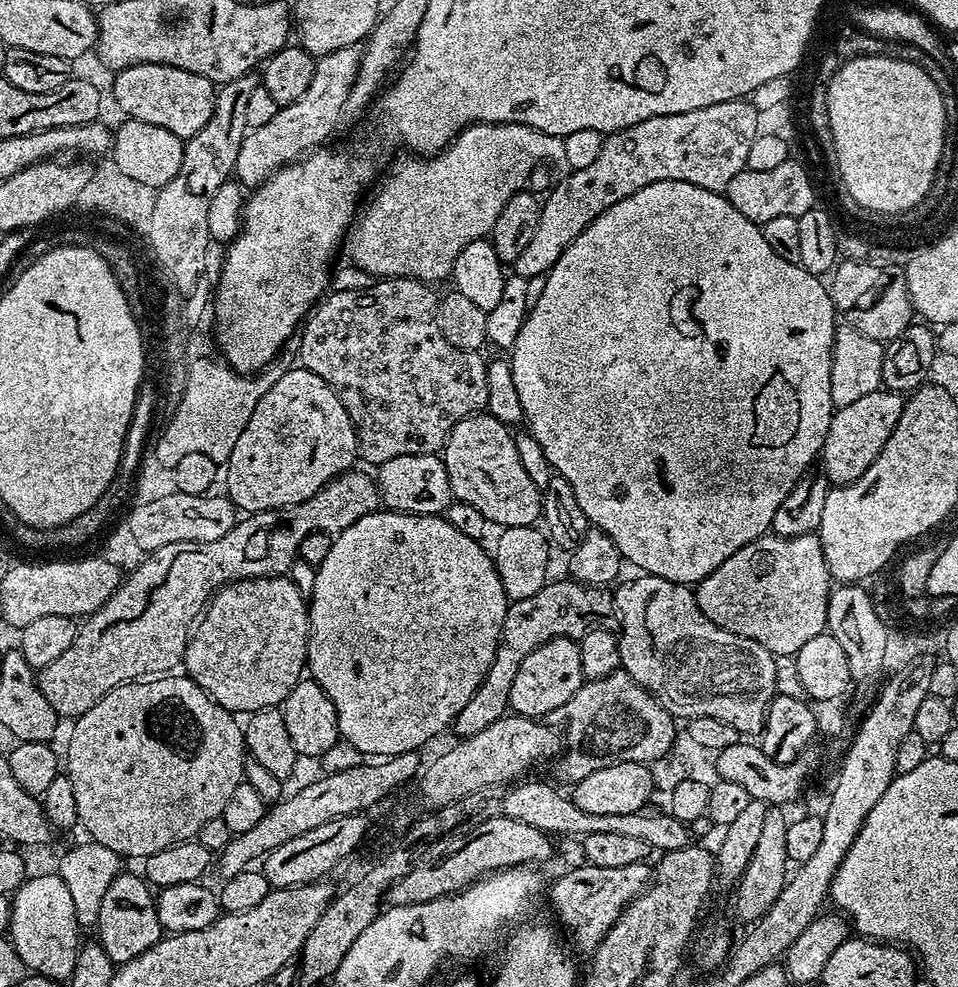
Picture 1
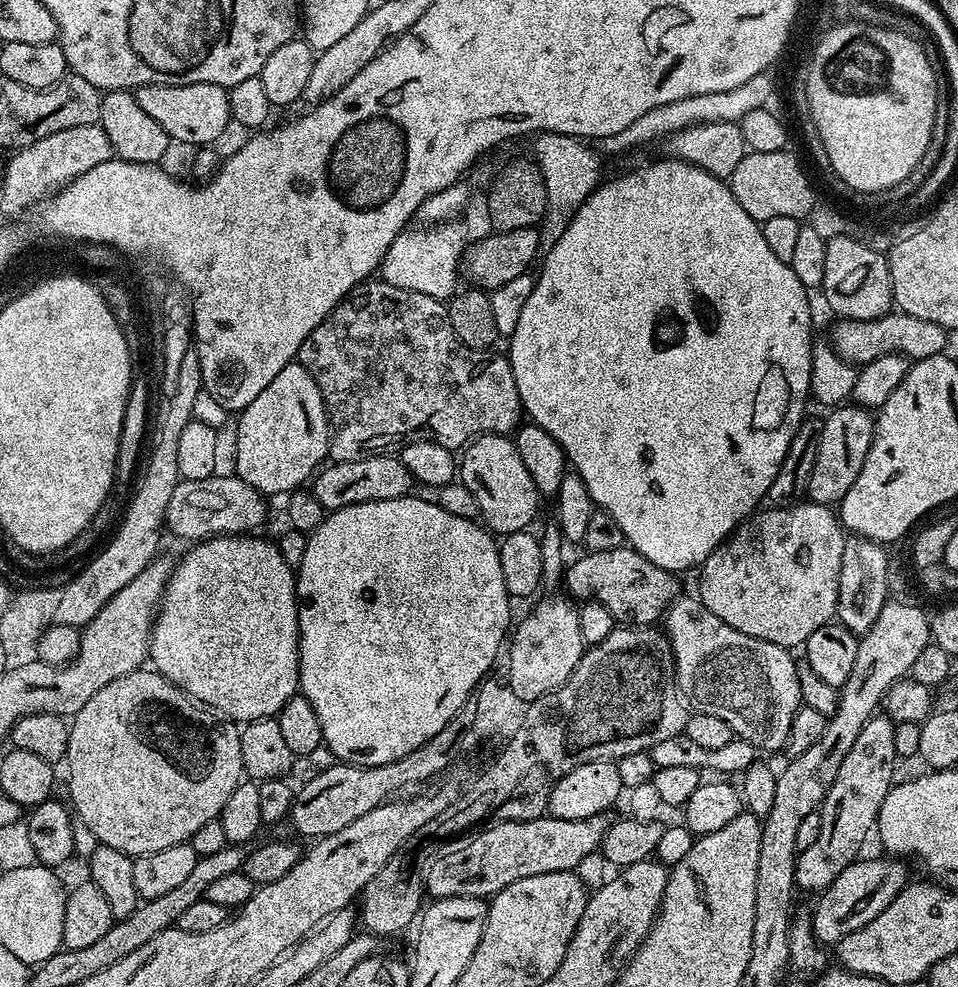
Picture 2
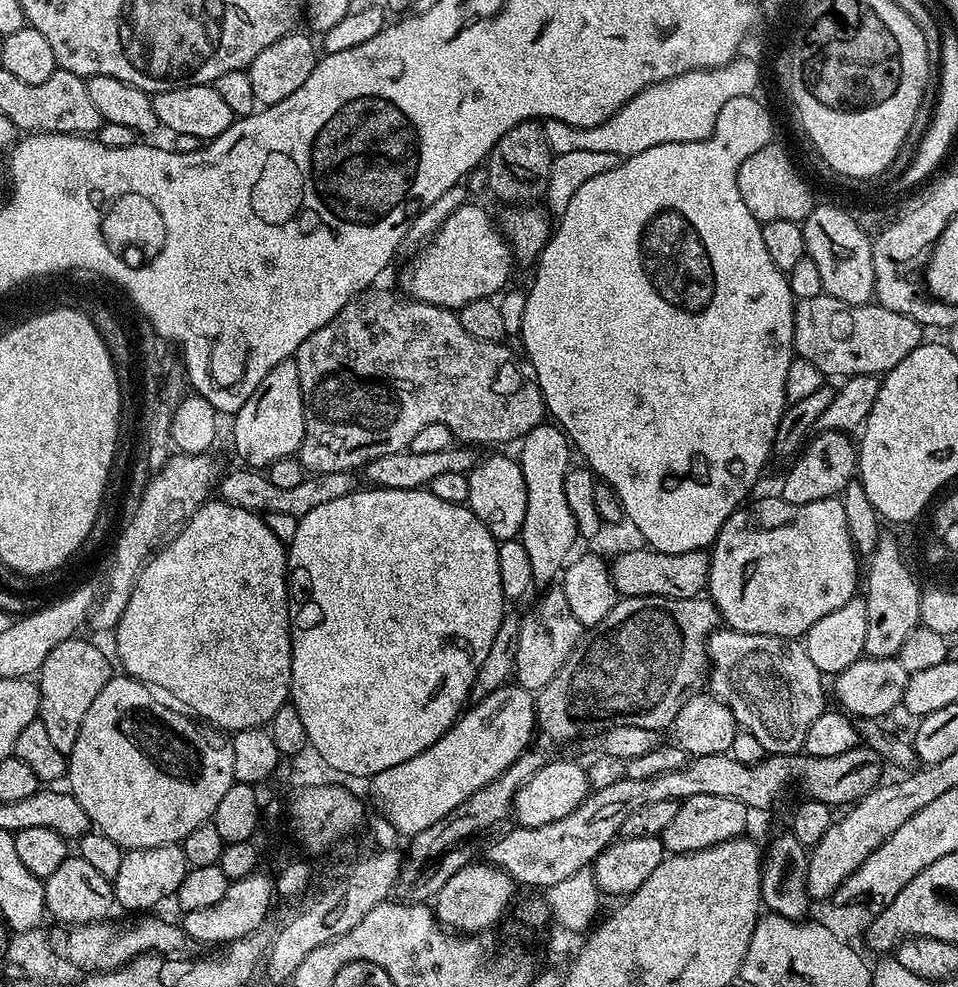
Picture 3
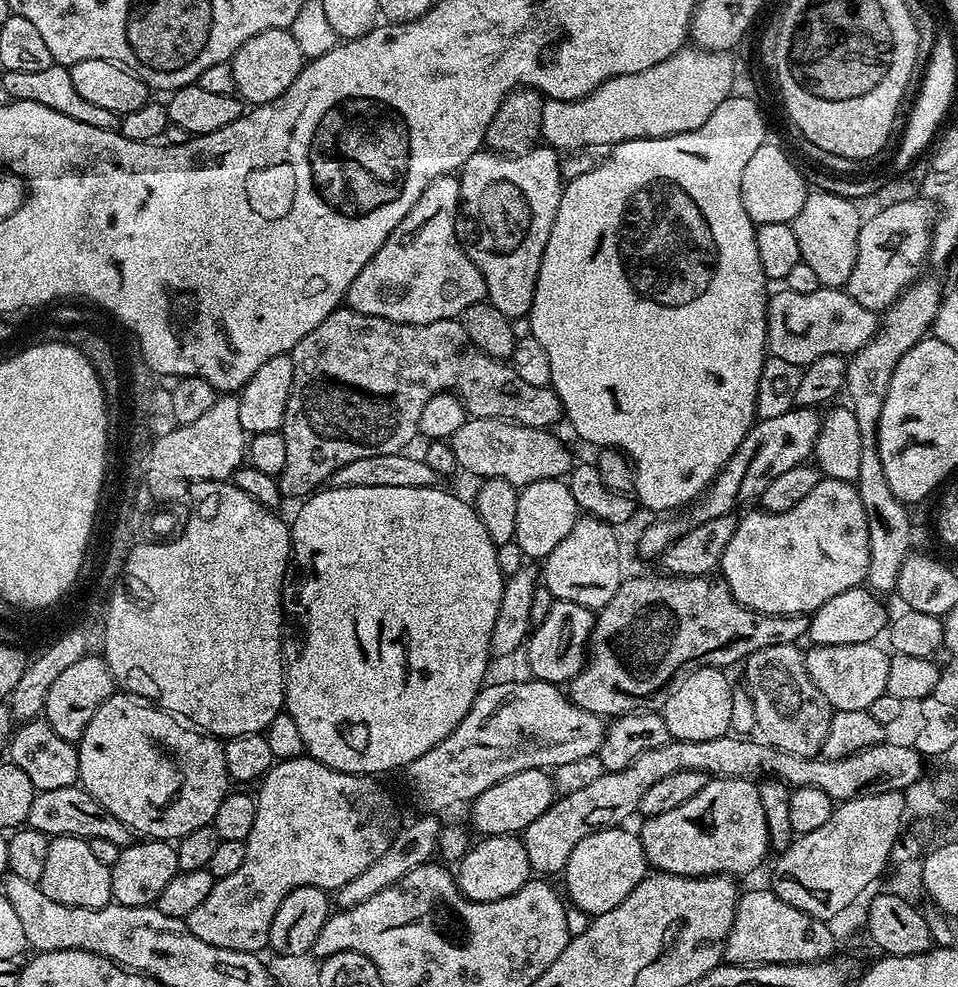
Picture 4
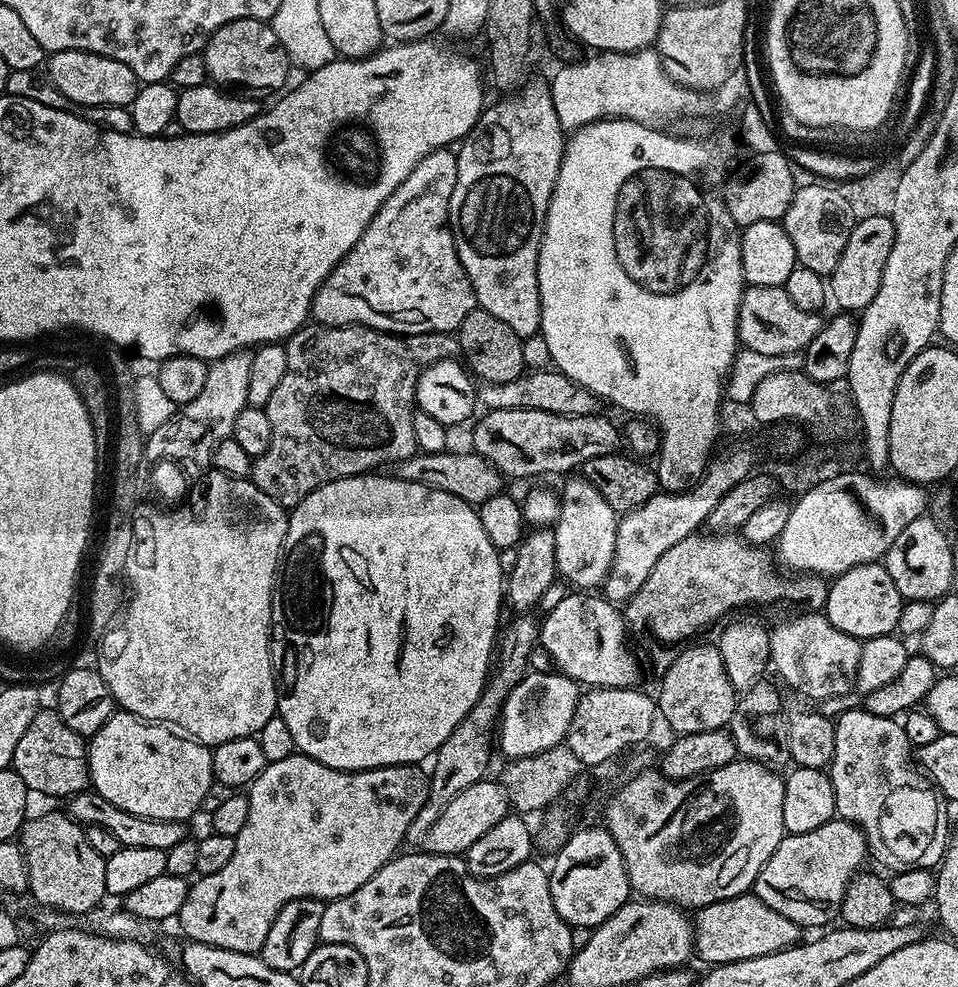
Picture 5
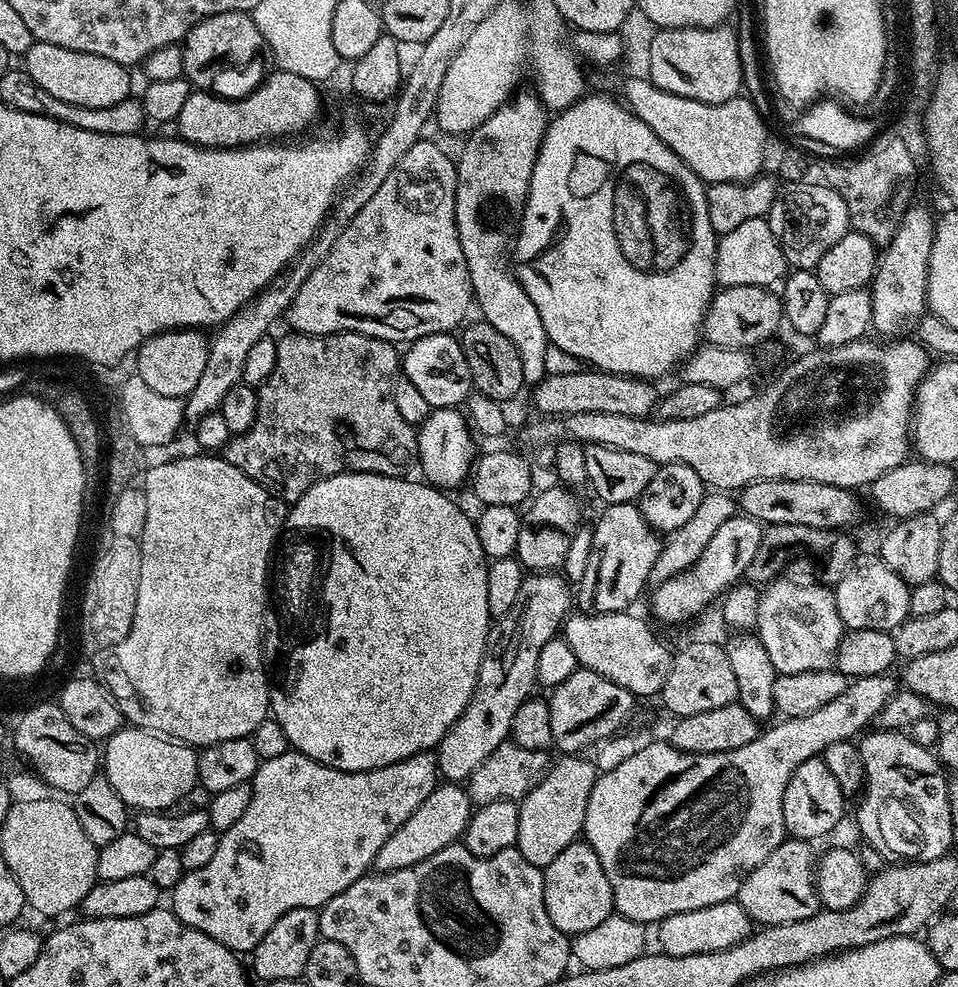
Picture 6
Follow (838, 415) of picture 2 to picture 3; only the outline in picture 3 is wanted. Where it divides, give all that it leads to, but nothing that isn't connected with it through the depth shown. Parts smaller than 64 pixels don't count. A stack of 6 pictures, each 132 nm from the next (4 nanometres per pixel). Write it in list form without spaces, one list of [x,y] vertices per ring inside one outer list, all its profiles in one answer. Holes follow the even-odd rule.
[[[820,430],[805,443],[799,455],[791,461],[790,467],[792,469],[785,474],[778,489],[780,499],[791,504],[831,500],[839,497],[844,487],[857,475],[858,448],[849,433]]]

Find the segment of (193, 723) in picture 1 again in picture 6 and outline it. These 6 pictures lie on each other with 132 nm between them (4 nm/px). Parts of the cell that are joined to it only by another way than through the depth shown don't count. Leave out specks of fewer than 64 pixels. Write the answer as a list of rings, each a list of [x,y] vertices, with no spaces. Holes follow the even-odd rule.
[[[125,726],[109,736],[102,748],[102,775],[129,809],[163,812],[198,784],[198,752],[195,747],[165,738],[147,728]]]

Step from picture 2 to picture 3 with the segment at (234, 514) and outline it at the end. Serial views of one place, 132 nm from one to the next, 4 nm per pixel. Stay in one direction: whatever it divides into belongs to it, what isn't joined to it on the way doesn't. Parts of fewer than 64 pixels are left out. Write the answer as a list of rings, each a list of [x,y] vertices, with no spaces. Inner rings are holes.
[[[240,466],[237,472],[232,472],[228,477],[221,479],[218,484],[219,499],[234,506],[242,506],[251,512],[267,514],[277,512],[278,514],[294,514],[297,518],[310,514],[317,506],[326,502],[334,502],[334,498],[344,496],[347,492],[357,491],[355,475],[352,472],[322,472],[309,475],[298,486],[290,490],[282,490],[270,482],[263,471],[253,470],[247,466]]]

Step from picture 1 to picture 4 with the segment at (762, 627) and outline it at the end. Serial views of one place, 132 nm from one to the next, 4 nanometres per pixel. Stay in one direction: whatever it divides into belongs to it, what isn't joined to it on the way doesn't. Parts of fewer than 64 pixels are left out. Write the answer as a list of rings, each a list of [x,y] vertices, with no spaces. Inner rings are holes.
[[[821,478],[818,486],[814,486],[814,490],[810,490],[810,494],[806,494],[806,498],[802,498],[802,502],[798,502],[798,506],[790,506],[790,510],[786,510],[785,512],[755,511],[746,513],[744,517],[741,515],[737,519],[736,529],[730,538],[730,543],[722,554],[718,569],[724,583],[728,585],[728,588],[734,594],[734,598],[743,608],[760,612],[763,616],[802,616],[817,612],[822,605],[830,602],[830,598],[834,598],[834,594],[842,594],[842,590],[859,588],[867,581],[870,554],[868,553],[866,514],[862,510],[862,498],[858,494],[855,483]]]

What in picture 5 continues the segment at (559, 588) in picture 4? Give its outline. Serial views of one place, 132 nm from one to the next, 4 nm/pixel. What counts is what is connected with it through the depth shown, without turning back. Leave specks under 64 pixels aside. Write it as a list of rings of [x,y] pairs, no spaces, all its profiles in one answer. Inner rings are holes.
[[[572,474],[567,477],[564,489],[559,489],[560,516],[554,523],[554,558],[556,559],[556,571],[561,581],[572,584],[576,590],[596,590],[604,583],[604,575],[608,573],[608,567],[612,561],[612,547],[616,541],[616,525],[618,513],[612,509],[610,502],[598,494],[597,488],[583,476]]]

